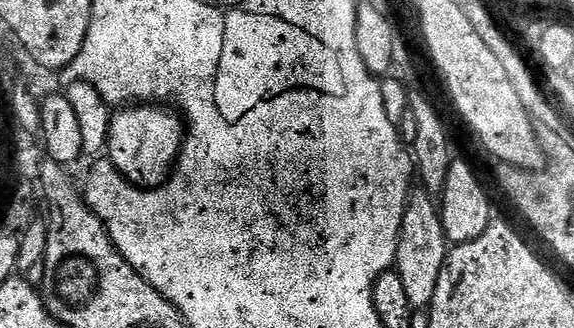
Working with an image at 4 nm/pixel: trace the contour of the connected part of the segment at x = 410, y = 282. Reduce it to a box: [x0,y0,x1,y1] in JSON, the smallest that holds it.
[394,191,449,311]

